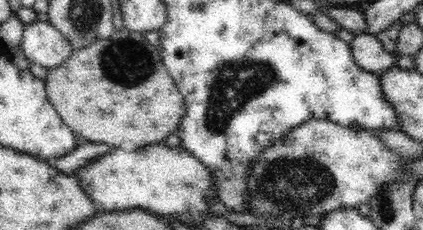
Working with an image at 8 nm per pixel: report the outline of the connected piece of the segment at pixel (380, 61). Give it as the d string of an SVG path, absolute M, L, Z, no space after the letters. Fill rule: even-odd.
M357 33L350 43L355 63L363 71L371 71L380 74L386 69L399 67L395 64L399 53L389 53L383 45L379 43L376 35L367 33Z

